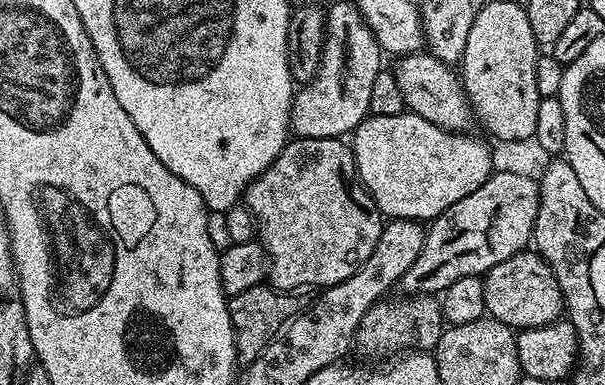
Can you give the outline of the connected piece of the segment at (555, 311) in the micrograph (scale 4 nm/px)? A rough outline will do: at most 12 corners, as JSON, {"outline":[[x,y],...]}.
{"outline":[[533,249],[484,276],[486,315],[515,329],[563,314],[562,290]]}

